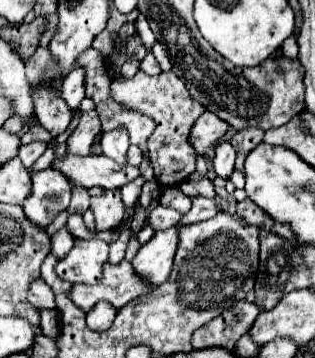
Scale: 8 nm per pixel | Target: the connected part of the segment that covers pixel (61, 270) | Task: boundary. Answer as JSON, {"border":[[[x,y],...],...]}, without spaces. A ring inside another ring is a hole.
{"border":[[[75,239],[73,249],[59,259],[55,273],[69,283],[99,283],[109,245],[101,239]]]}

